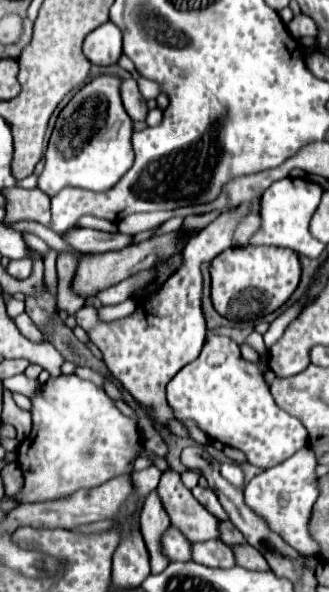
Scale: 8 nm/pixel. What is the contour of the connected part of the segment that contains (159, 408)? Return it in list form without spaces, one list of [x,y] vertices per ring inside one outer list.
[[[260,198],[252,202],[252,206],[234,206],[228,212],[220,214],[212,224],[200,230],[182,250],[184,264],[176,270],[156,292],[144,294],[136,298],[136,310],[120,320],[102,322],[98,318],[98,310],[92,306],[82,306],[76,312],[78,326],[82,326],[88,338],[100,348],[102,360],[106,368],[116,376],[122,386],[136,398],[138,404],[146,406],[152,414],[154,422],[160,426],[168,426],[174,418],[172,410],[166,402],[166,384],[168,380],[184,368],[188,362],[196,360],[206,338],[206,322],[200,308],[202,296],[202,260],[212,260],[216,254],[224,252],[232,246],[232,230],[236,230],[236,222],[248,214],[248,210],[260,212]]]

